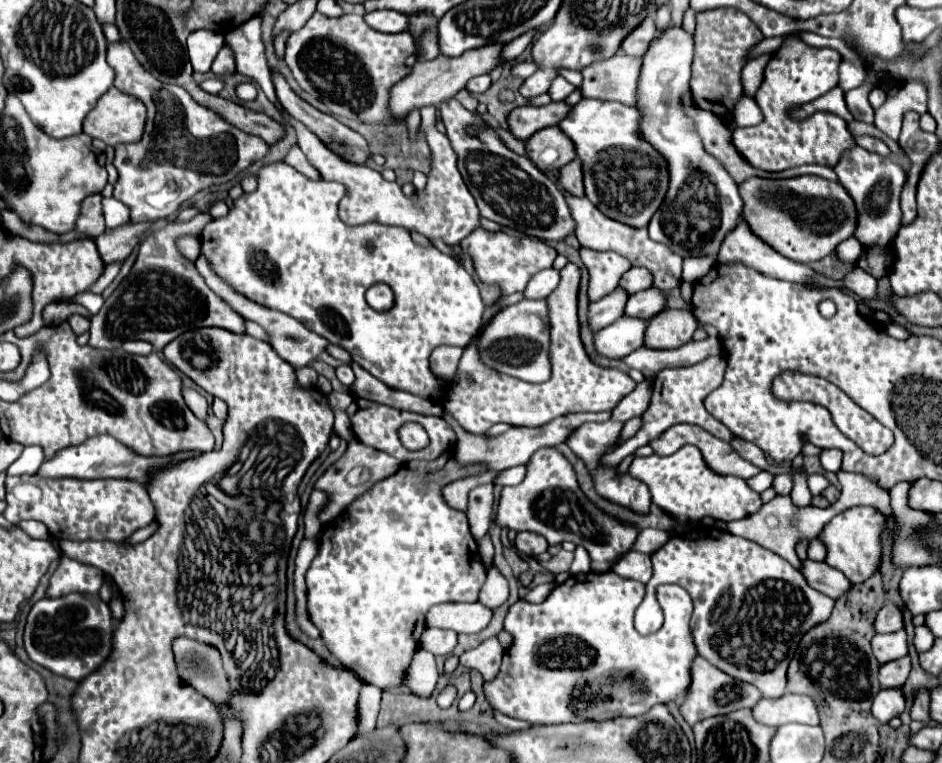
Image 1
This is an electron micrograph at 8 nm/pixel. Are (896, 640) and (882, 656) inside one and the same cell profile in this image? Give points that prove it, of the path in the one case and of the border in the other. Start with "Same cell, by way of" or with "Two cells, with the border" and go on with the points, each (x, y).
Same cell, by way of (890, 650)

